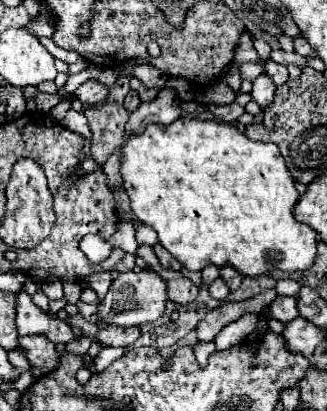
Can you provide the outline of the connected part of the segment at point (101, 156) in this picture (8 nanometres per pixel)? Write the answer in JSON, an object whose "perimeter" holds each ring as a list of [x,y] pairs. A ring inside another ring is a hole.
{"perimeter":[[[102,103],[88,107],[84,115],[92,131],[92,159],[98,165],[104,165],[110,153],[114,153],[124,143],[124,125],[128,121],[128,111],[120,103]]]}

